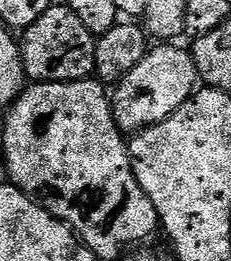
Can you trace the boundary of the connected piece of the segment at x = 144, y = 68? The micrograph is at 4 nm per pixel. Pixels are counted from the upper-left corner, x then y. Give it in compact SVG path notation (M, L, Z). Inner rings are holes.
M168 42L153 47L142 58L142 62L138 62L138 66L134 66L134 70L130 70L130 74L126 74L126 78L115 85L110 96L112 117L116 119L121 132L135 134L152 124L160 124L170 118L170 114L177 112L197 91L198 77L192 53L176 47L180 46Z

